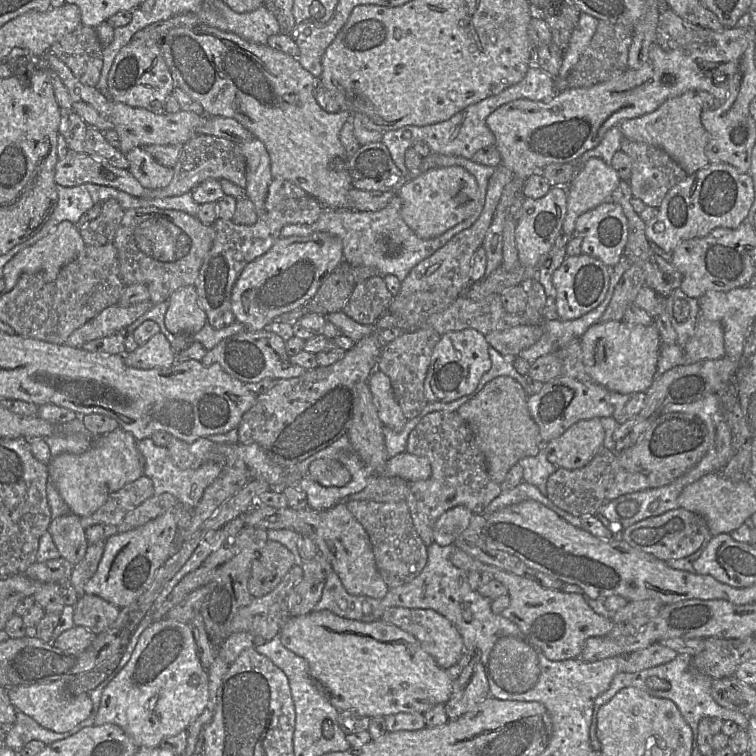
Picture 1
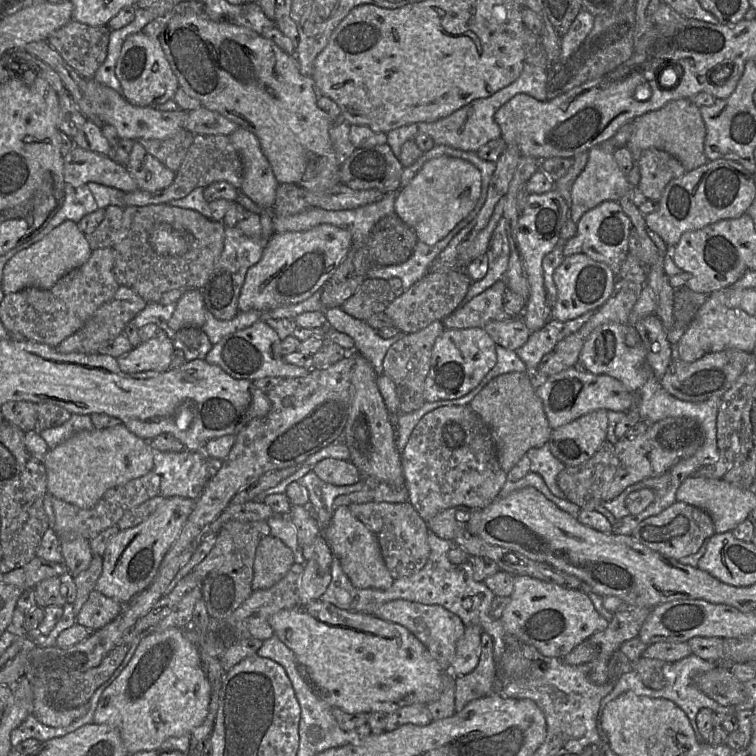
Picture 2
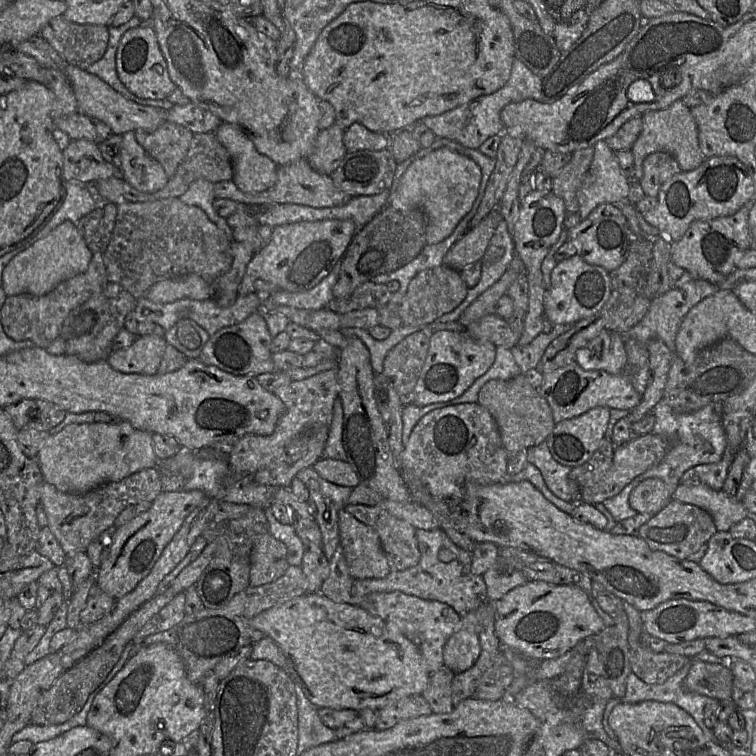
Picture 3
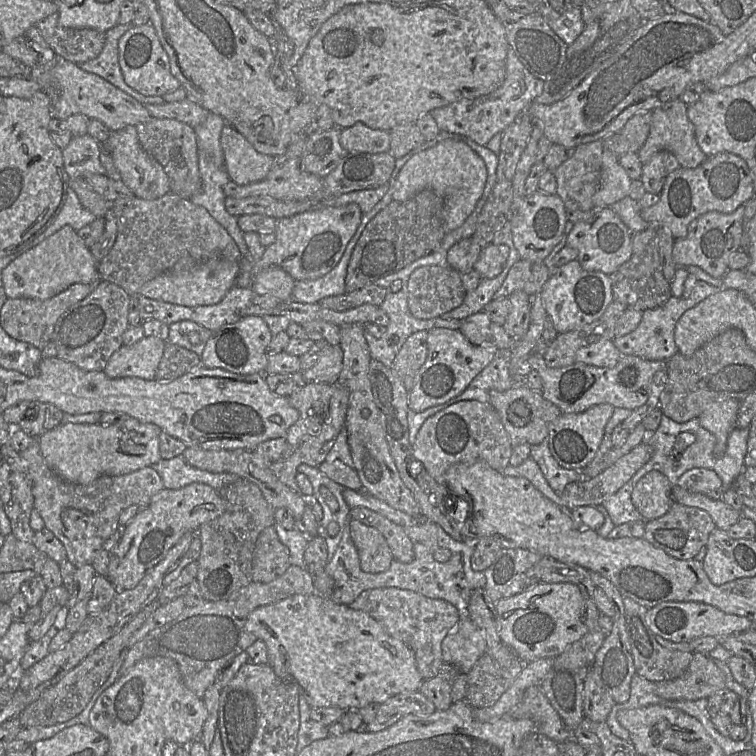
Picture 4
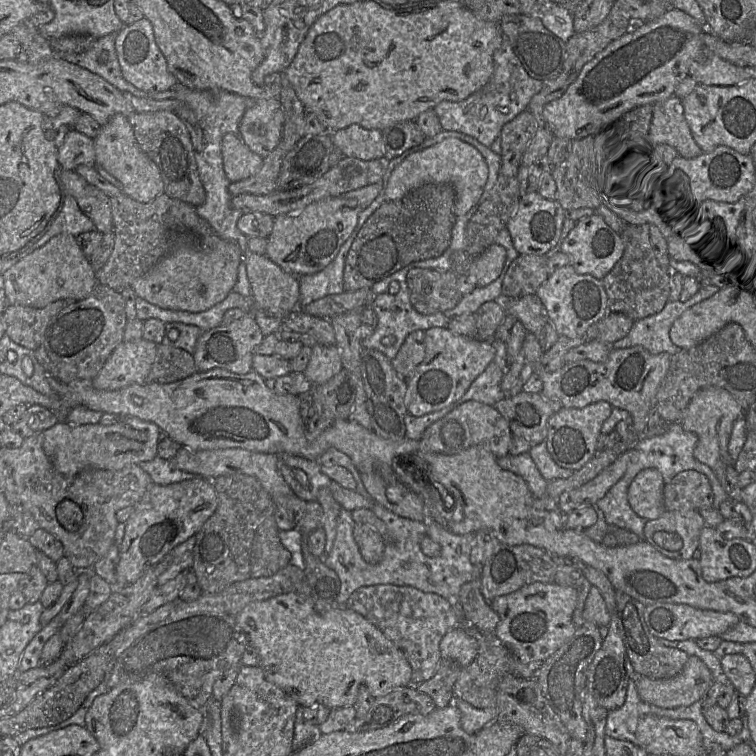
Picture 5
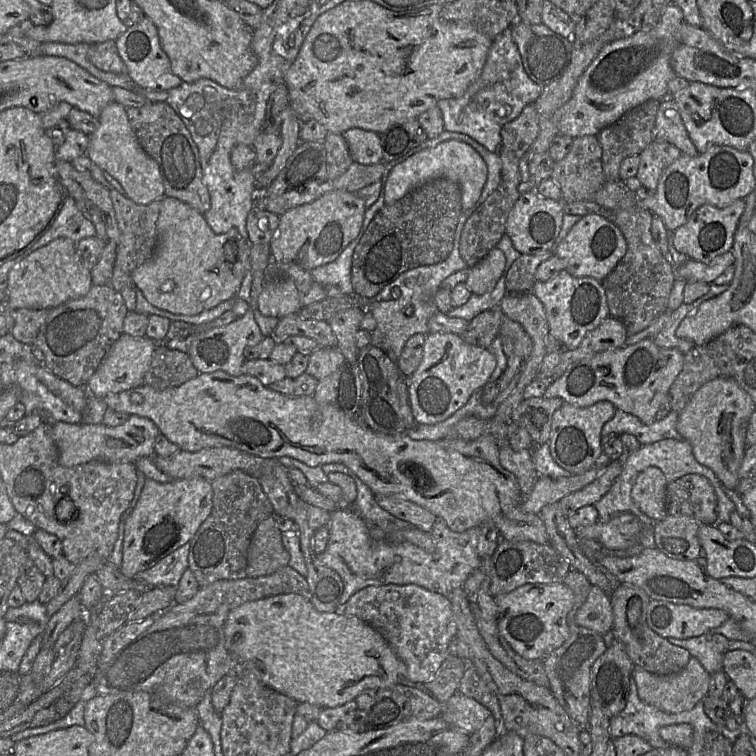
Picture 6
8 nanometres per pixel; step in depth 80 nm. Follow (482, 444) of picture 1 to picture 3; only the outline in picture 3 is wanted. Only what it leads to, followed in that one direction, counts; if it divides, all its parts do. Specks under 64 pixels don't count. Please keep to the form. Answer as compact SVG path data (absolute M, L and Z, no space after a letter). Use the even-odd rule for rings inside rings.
M524 373L507 380L488 381L480 389L477 403L485 407L495 419L509 458L523 448L528 449L546 441L555 426L547 400L539 389L531 386Z

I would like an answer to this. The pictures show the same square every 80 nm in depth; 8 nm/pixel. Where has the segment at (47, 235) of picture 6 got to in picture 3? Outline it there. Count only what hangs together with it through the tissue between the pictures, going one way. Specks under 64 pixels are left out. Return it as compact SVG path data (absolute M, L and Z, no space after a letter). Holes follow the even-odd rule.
M67 182L63 201L44 229L37 234L37 239L47 236L64 221L71 221L76 225L83 216L98 206L84 184Z

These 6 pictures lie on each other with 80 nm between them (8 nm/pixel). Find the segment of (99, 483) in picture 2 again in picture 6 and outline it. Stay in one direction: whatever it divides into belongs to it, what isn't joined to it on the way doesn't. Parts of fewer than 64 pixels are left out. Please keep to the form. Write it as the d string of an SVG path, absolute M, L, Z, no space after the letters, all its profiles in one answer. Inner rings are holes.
M130 415L122 425L110 427L99 424L52 423L52 436L58 448L59 462L64 467L73 467L92 460L110 463L134 463L142 457L152 457L155 439L160 433L157 425L146 417Z

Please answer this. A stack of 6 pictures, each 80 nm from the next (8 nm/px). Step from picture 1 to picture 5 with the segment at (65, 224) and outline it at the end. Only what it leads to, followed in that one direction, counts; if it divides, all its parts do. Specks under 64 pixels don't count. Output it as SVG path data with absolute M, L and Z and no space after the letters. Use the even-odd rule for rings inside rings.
M61 233L45 245L20 258L3 275L7 303L43 308L61 299L72 302L85 299L99 284L89 258L79 247L76 238Z

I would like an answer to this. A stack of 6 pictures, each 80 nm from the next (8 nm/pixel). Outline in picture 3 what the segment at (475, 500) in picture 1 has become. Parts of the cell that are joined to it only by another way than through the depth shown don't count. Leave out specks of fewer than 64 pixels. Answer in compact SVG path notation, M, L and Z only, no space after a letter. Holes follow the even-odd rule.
M477 402L460 403L432 410L417 422L400 455L400 474L402 477L402 470L411 471L437 498L461 499L467 482L503 483L508 461L490 412Z

